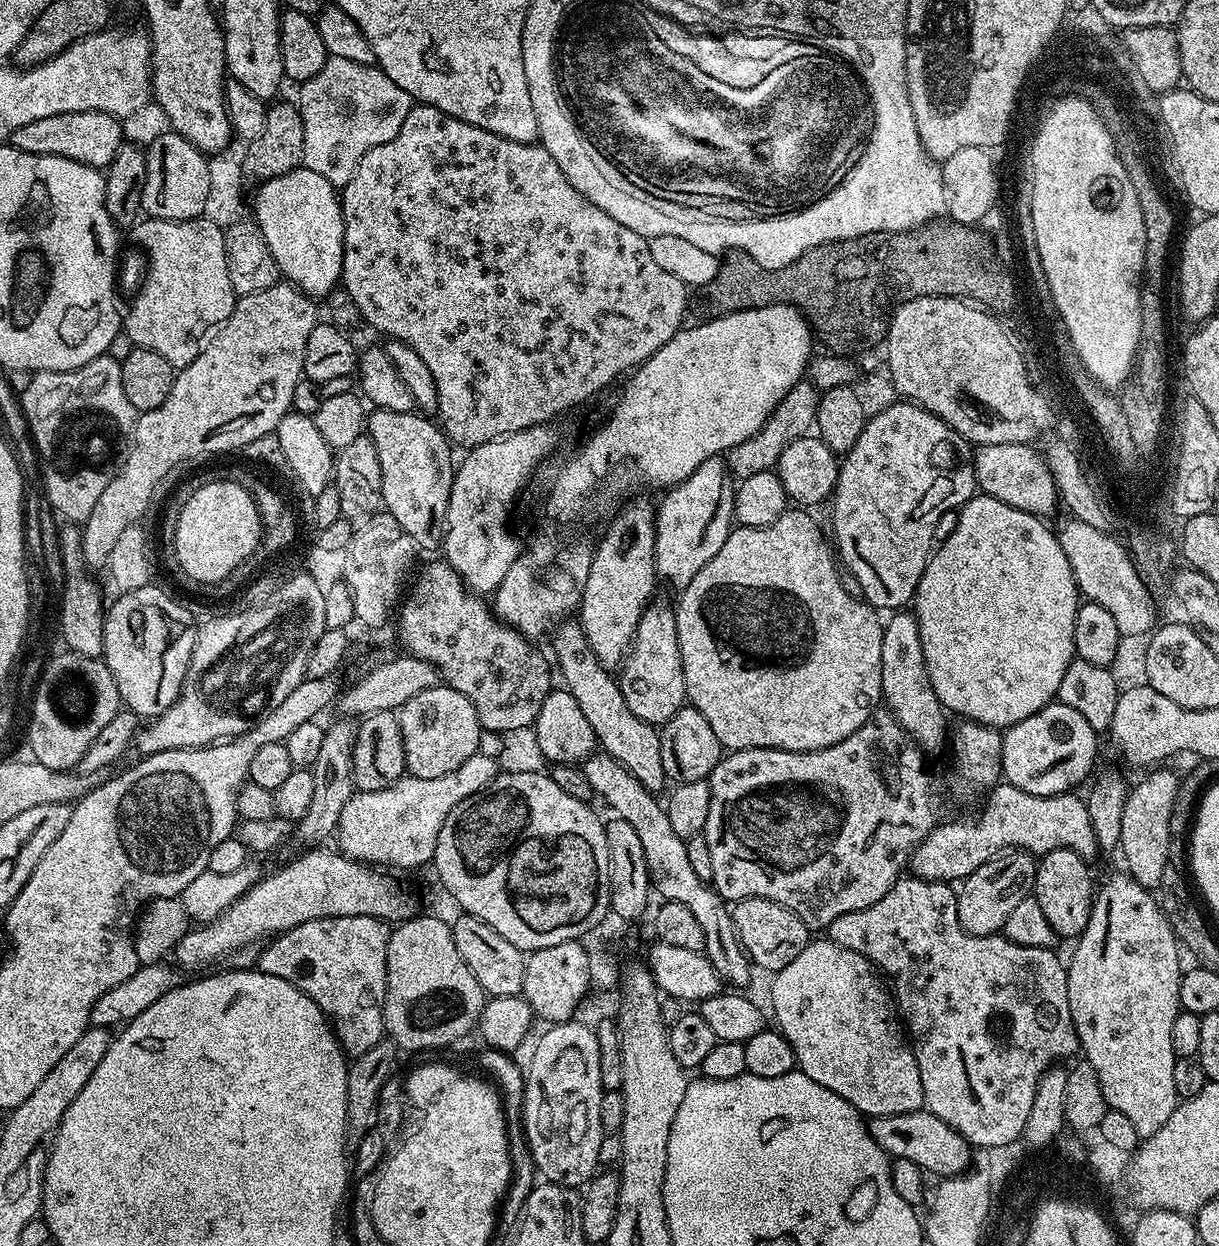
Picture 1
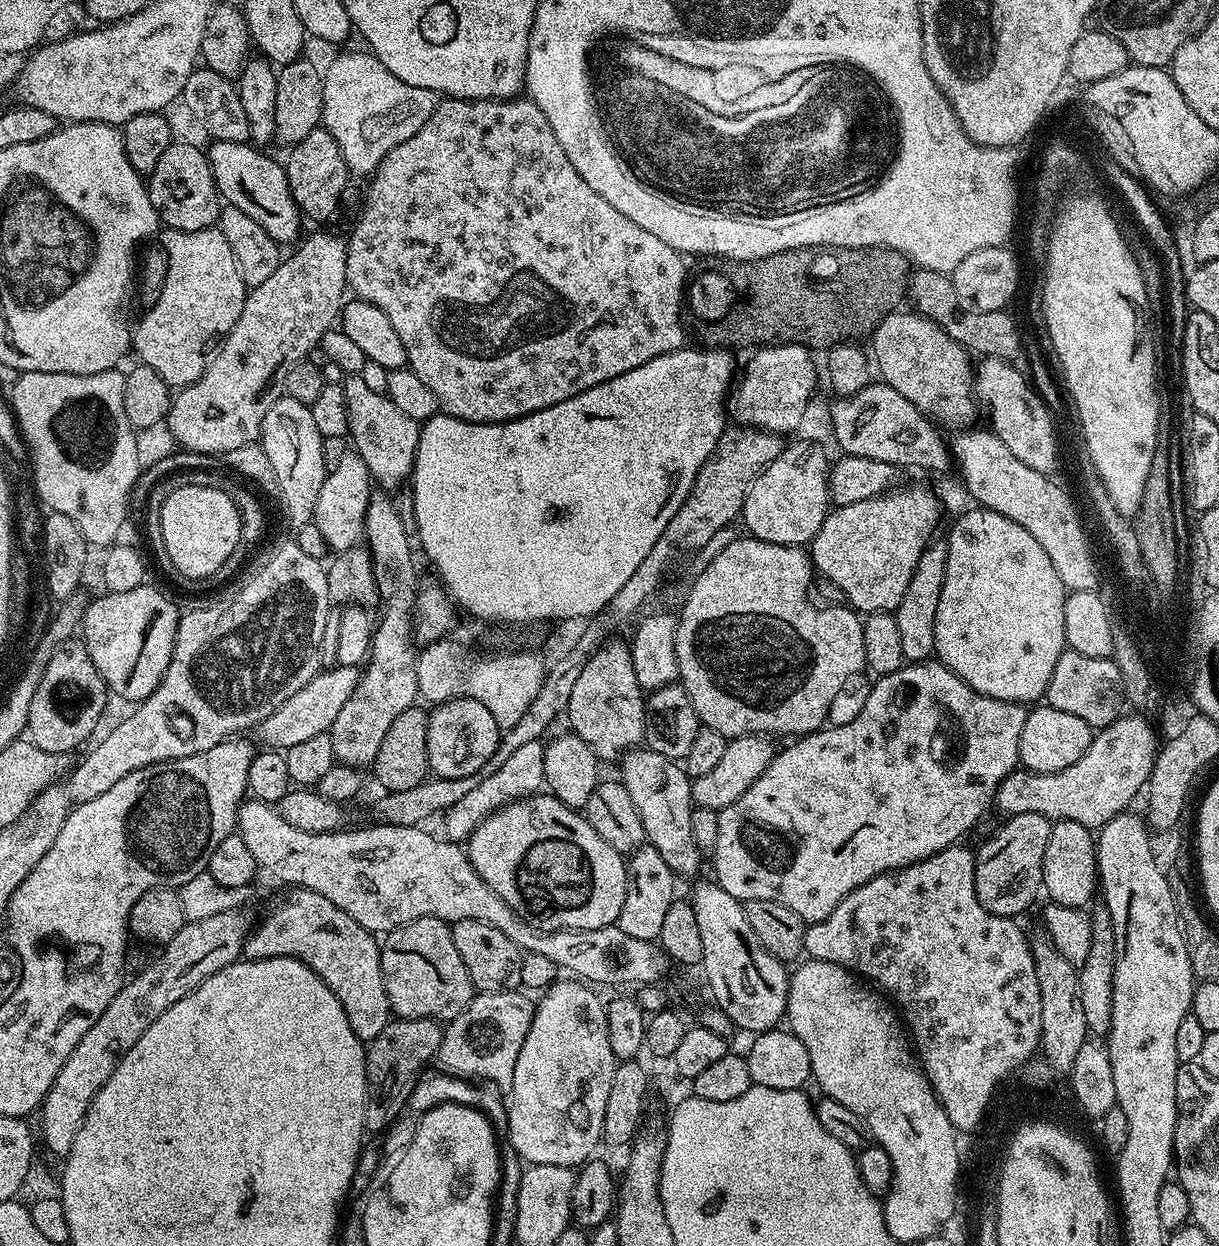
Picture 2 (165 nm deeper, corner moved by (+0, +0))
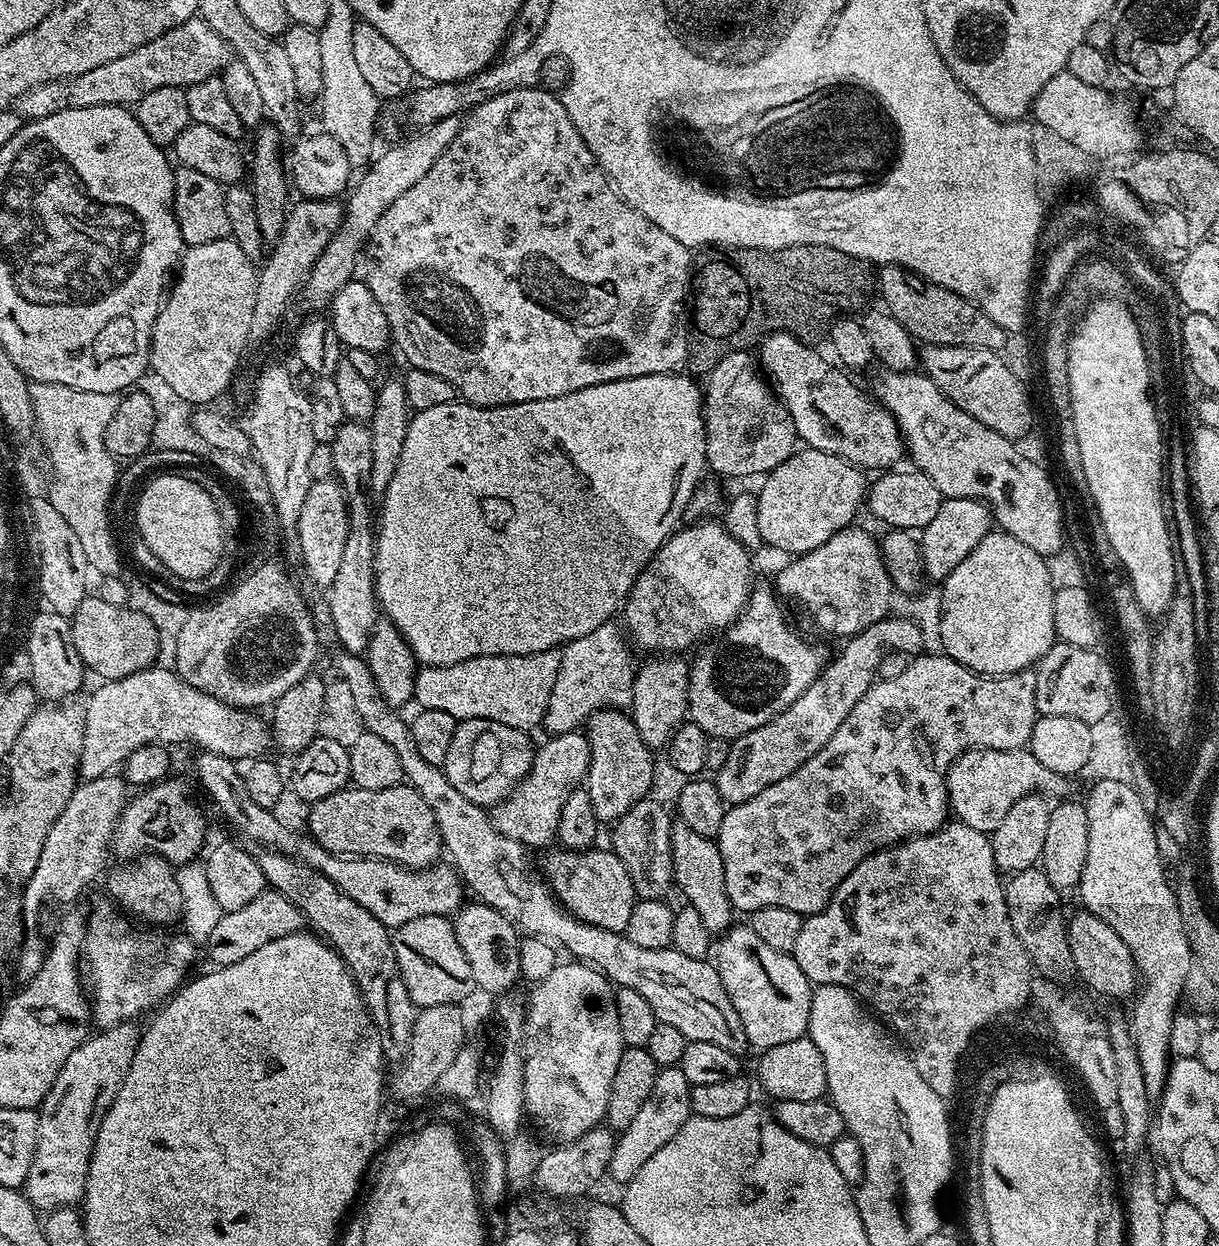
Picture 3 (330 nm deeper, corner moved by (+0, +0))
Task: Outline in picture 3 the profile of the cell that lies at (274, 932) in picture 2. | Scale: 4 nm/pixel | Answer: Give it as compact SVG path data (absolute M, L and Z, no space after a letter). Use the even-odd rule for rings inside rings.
M266 890L254 898L242 910L225 912L218 918L218 926L214 926L214 931L206 941L208 956L216 966L242 962L242 958L247 958L254 954L261 946L266 946L266 942L274 942L274 938L282 938L286 934L305 931L306 919L299 907L284 896L282 893Z

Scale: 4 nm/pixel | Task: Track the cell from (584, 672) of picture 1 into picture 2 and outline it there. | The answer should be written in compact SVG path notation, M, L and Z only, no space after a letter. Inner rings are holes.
M637 746L625 752L618 767L620 767L619 779L626 786L626 790L630 790L630 799L634 801L634 806L638 806L638 814L642 818L647 843L652 844L654 850L658 850L658 854L662 854L666 866L670 866L670 870L675 872L677 877L694 875L700 868L702 853L698 850L698 842L694 842L694 830L690 826L690 814L694 807L692 802L693 777L689 776L677 761L668 760L647 746Z

